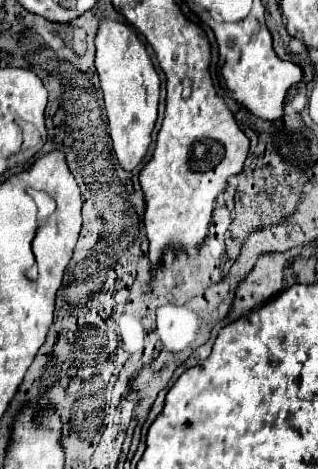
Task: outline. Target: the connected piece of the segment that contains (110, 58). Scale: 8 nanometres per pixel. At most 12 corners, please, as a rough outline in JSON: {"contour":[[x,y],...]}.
{"contour":[[100,18],[100,76],[116,158],[148,152],[160,78],[138,32]]}

